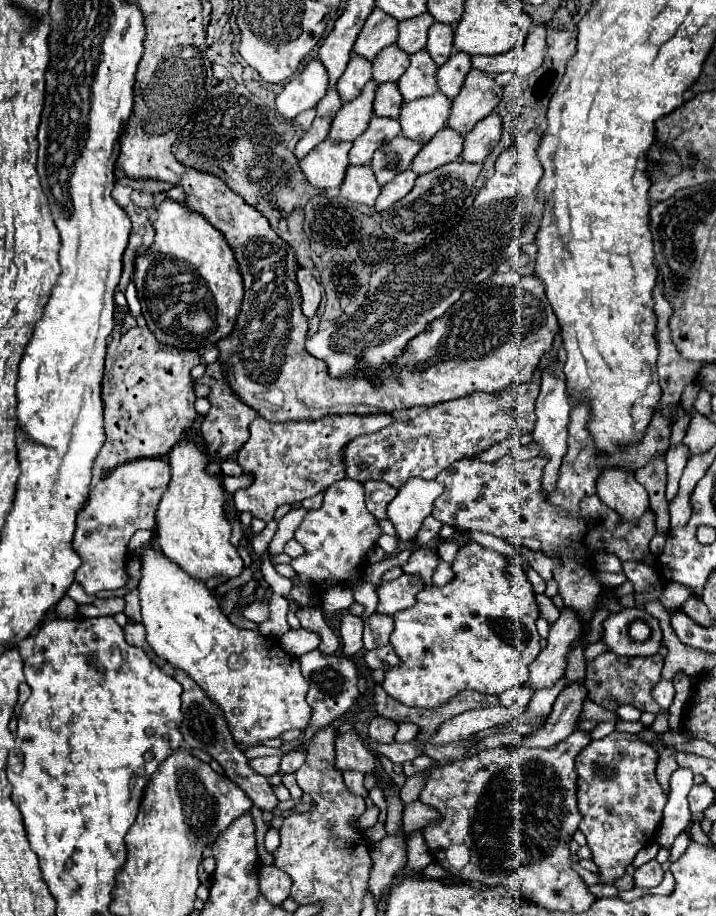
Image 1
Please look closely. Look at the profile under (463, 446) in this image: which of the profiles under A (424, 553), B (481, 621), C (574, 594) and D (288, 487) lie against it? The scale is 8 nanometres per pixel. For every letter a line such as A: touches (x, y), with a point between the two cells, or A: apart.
A: apart
B: apart
C: touches (453, 463)
D: touches (359, 437)

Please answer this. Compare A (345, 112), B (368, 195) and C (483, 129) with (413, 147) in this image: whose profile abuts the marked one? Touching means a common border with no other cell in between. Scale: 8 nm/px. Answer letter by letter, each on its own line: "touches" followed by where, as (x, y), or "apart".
A: apart
B: touches (375, 175)
C: apart

